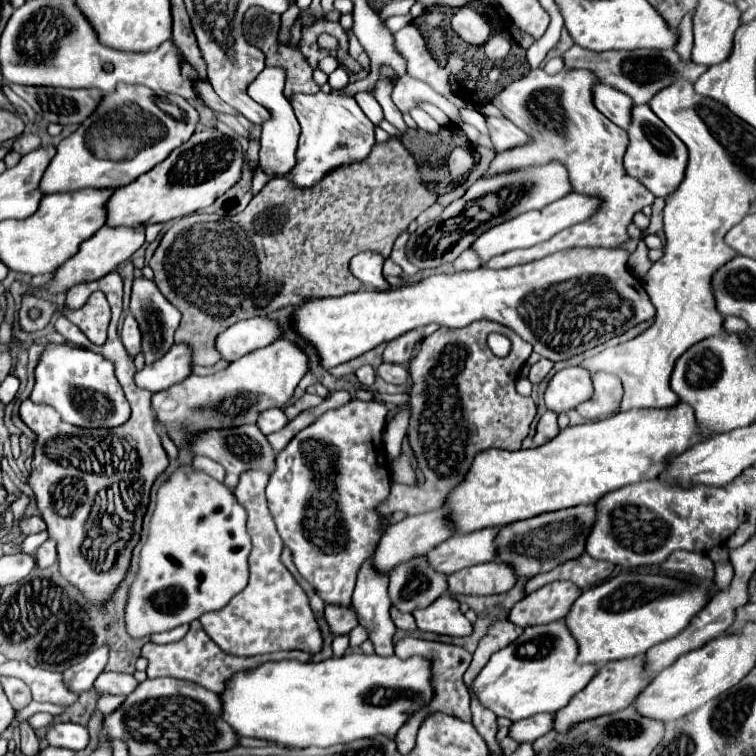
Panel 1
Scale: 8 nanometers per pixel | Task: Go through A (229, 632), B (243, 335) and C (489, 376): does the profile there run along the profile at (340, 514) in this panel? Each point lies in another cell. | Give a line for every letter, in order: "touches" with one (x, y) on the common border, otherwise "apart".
A: touches (270, 512)
B: apart
C: touches (383, 501)

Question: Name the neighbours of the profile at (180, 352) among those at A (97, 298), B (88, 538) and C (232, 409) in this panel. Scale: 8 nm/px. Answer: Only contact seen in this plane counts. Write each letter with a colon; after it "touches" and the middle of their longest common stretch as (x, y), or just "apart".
A: apart
B: touches (139, 387)
C: touches (173, 384)

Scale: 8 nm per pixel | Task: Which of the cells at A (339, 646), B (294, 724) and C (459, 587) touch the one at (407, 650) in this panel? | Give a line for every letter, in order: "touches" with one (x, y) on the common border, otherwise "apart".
A: apart
B: touches (429, 668)
C: apart

